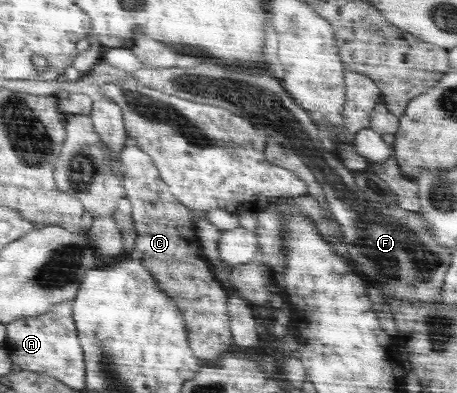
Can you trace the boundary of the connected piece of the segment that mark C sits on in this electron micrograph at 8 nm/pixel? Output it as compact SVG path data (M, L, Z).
M127 135L127 146L123 149L123 154L120 155L120 163L123 165L122 175L125 181L126 198L132 207L132 218L135 222L137 232L137 245L134 254L140 257L144 266L148 268L155 279L160 284L160 288L167 295L171 295L177 307L181 307L181 311L185 313L185 323L189 329L189 344L192 351L195 353L199 361L217 360L215 355L229 352L231 343L231 331L229 331L229 315L227 309L227 293L225 289L217 283L209 259L205 257L204 247L201 247L201 240L197 235L197 224L193 221L194 211L190 210L186 205L181 205L181 202L172 193L169 193L168 185L165 185L164 180L157 173L156 164L150 155L147 155L139 144L131 136Z

